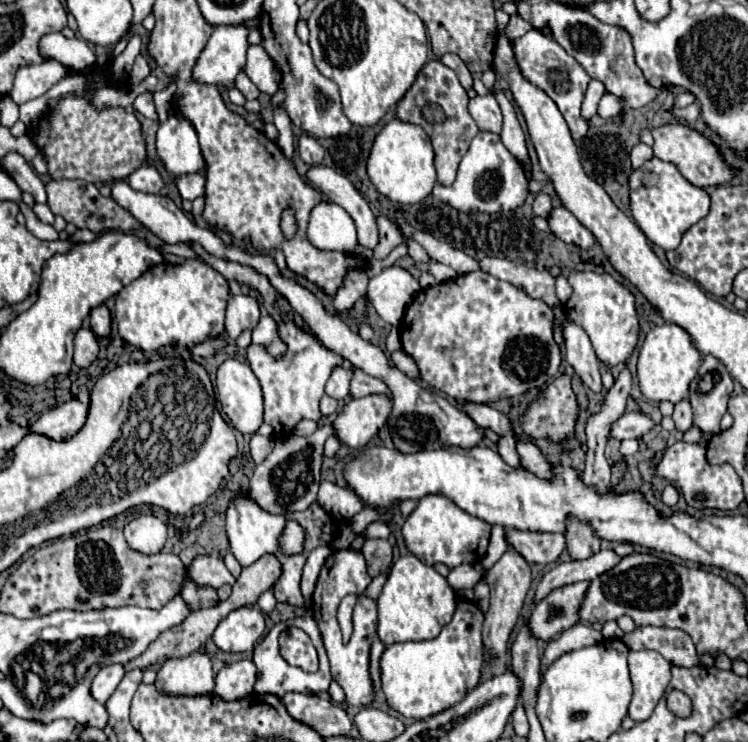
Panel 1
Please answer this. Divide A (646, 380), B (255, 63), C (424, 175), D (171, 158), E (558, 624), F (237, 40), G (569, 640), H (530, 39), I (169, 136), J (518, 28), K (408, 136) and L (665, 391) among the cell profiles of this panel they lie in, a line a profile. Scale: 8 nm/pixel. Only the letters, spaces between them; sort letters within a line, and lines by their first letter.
A L
B
C K
D I
E
F
G
H
J

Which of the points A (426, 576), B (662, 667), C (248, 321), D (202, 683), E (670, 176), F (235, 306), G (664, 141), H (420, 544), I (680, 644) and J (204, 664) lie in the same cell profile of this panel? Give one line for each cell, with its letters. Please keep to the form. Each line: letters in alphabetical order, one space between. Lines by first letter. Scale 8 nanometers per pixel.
A
B
C F
D J
E
G
H
I

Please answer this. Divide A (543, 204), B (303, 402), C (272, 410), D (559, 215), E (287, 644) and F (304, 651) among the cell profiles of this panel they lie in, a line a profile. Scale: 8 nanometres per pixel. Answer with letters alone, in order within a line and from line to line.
A
B C
D
E F

